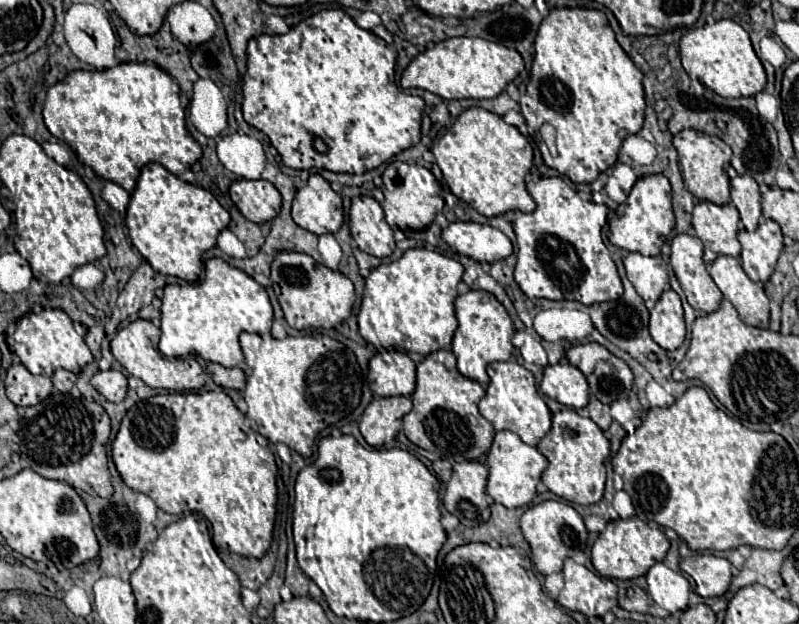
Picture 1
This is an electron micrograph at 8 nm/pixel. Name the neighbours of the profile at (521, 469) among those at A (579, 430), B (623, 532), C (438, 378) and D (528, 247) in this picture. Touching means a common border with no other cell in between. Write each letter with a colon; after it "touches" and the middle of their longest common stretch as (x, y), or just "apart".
A: touches (545, 458)
B: apart
C: touches (491, 444)
D: apart

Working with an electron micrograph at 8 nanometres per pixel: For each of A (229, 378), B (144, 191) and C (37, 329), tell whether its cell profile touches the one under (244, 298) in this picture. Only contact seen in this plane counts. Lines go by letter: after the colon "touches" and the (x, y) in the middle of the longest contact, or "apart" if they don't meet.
A: touches (223, 365)
B: touches (201, 277)
C: apart

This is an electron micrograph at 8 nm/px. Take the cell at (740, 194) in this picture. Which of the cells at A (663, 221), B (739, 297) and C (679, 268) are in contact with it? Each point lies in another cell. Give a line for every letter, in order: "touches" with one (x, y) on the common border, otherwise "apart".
A: apart
B: apart
C: apart

